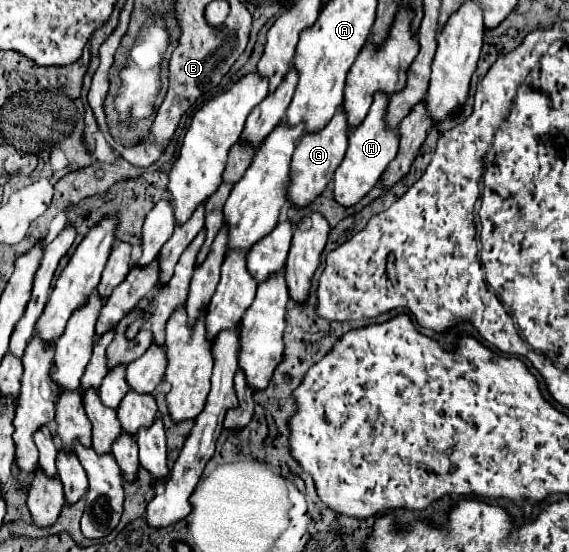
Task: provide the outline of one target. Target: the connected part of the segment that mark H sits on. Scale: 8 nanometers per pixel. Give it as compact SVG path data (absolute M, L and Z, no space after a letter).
M377 91L375 101L373 101L365 121L349 133L349 149L345 153L345 159L341 161L341 165L337 167L337 171L333 175L335 201L345 205L345 207L351 207L361 197L365 197L375 187L375 183L381 179L381 175L385 173L385 169L393 161L393 157L397 155L399 127L389 127L387 103L389 103L389 97L383 91Z

